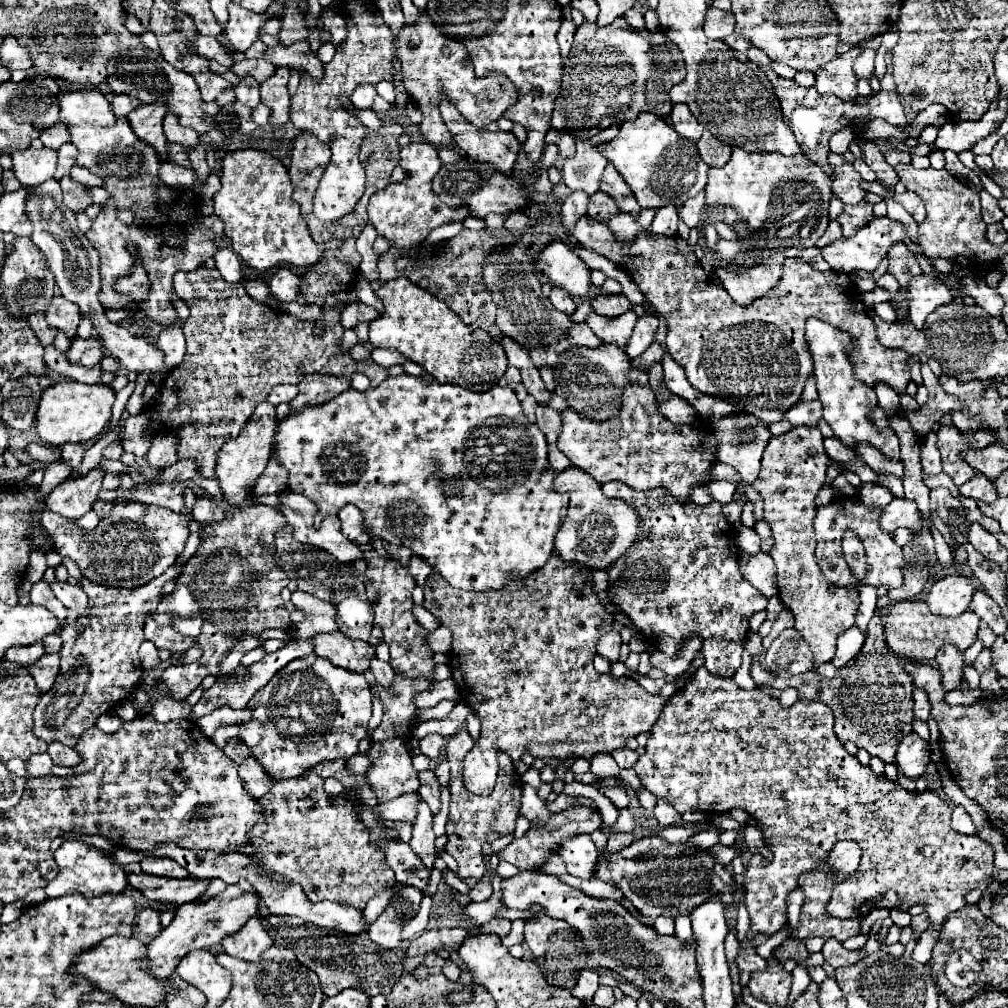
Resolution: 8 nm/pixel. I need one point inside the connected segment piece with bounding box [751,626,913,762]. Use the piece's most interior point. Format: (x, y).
(871, 698)

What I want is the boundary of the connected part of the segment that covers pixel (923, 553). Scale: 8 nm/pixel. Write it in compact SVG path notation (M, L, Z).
M929 528L915 532L913 542L903 546L903 550L905 550L905 560L907 560L905 582L901 588L887 592L887 596L893 602L915 598L925 588L925 582L937 562L937 554L935 554L935 546L933 546L933 538L931 538Z

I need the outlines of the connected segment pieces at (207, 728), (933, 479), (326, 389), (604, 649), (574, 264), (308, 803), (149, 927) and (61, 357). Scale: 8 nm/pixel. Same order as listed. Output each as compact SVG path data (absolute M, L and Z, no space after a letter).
M219 706L219 708L215 708L211 714L207 714L205 718L197 720L197 726L205 732L205 736L211 738L211 734L213 734L217 728L229 726L229 724L237 724L237 726L239 726L239 724L245 724L245 722L251 720L251 716L253 716L253 708L249 708L249 706L245 706L245 708L241 708L241 710L233 710L233 708L229 708L229 706Z
M925 474L925 484L929 486L929 488L939 488L939 486L943 486L943 488L947 488L955 498L965 498L961 492L959 492L959 488L951 482L951 478L947 476L947 474L937 474L937 476L927 476Z
M311 374L299 384L299 396L289 402L291 412L303 406L315 406L323 404L329 398L349 390L351 378L349 376L321 376L321 374Z
M611 630L605 636L601 636L599 644L597 644L597 652L607 658L609 662L617 662L619 660L619 646L621 646L621 636L619 632Z
M553 240L537 258L535 270L543 272L551 284L567 290L571 296L587 296L591 290L591 270L561 240Z
M309 774L303 780L281 780L277 782L263 798L261 798L261 808L265 808L265 822L263 826L257 824L253 828L251 842L257 848L259 856L257 860L269 868L267 872L283 874L285 878L293 878L293 882L301 884L309 900L319 902L319 900L331 900L343 906L353 906L357 910L363 910L365 904L381 890L397 886L397 880L393 876L393 870L387 866L385 856L377 852L369 844L369 832L365 832L365 826L357 820L357 810L355 806L359 800L345 792L335 796L329 796L323 792L323 778L317 774Z
M143 910L139 916L137 916L137 922L135 922L135 930L143 936L157 936L159 934L159 912L157 910Z
M55 346L45 348L45 362L51 370L51 374L55 374L57 378L67 378L67 380L81 380L81 382L89 382L89 384L97 384L101 382L101 368L85 368L79 364L73 364L67 360L67 356L63 352L59 352Z

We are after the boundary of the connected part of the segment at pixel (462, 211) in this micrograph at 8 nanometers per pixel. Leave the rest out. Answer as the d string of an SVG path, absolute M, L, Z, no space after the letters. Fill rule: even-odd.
M411 142L401 150L399 166L405 170L405 180L397 184L389 184L387 188L375 192L369 200L369 222L373 224L377 236L385 238L391 246L399 250L409 250L421 244L431 230L449 222L463 222L469 212L467 208L449 208L443 204L431 190L431 180L441 168L441 160L437 156L437 148L429 142Z

